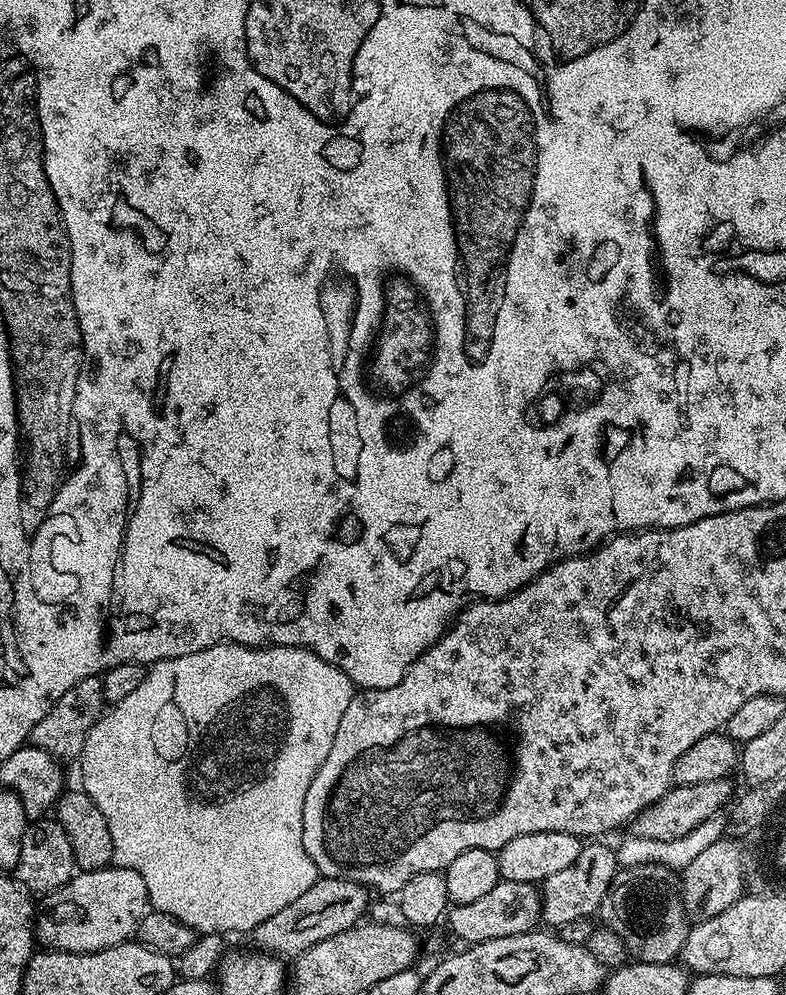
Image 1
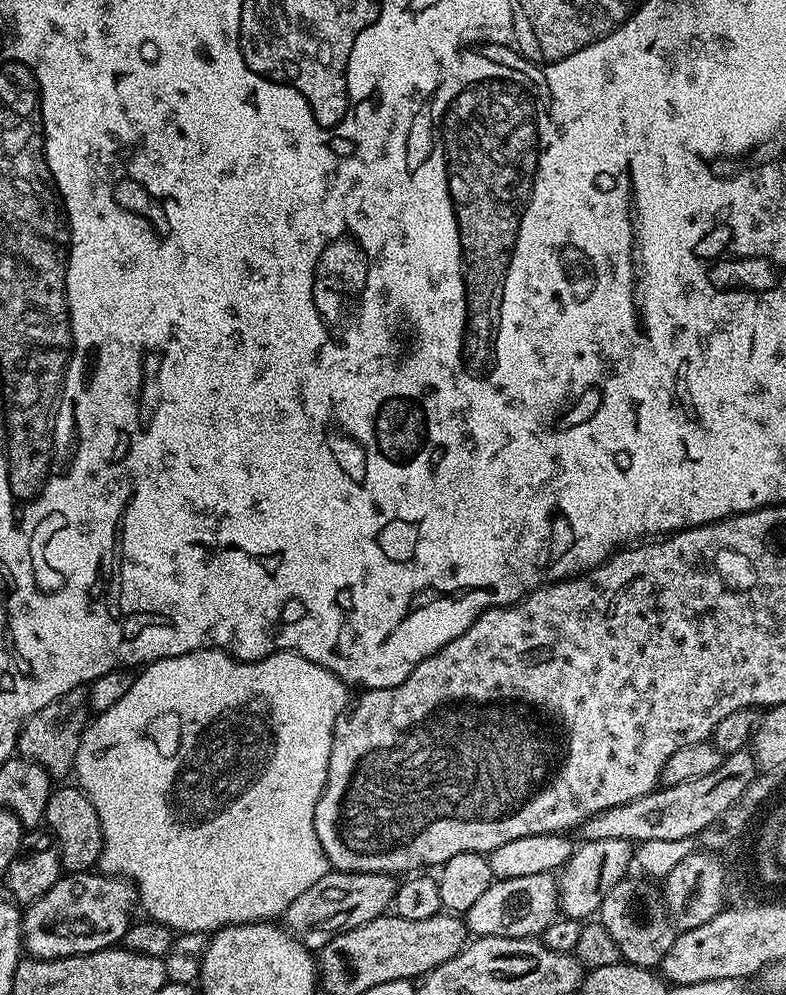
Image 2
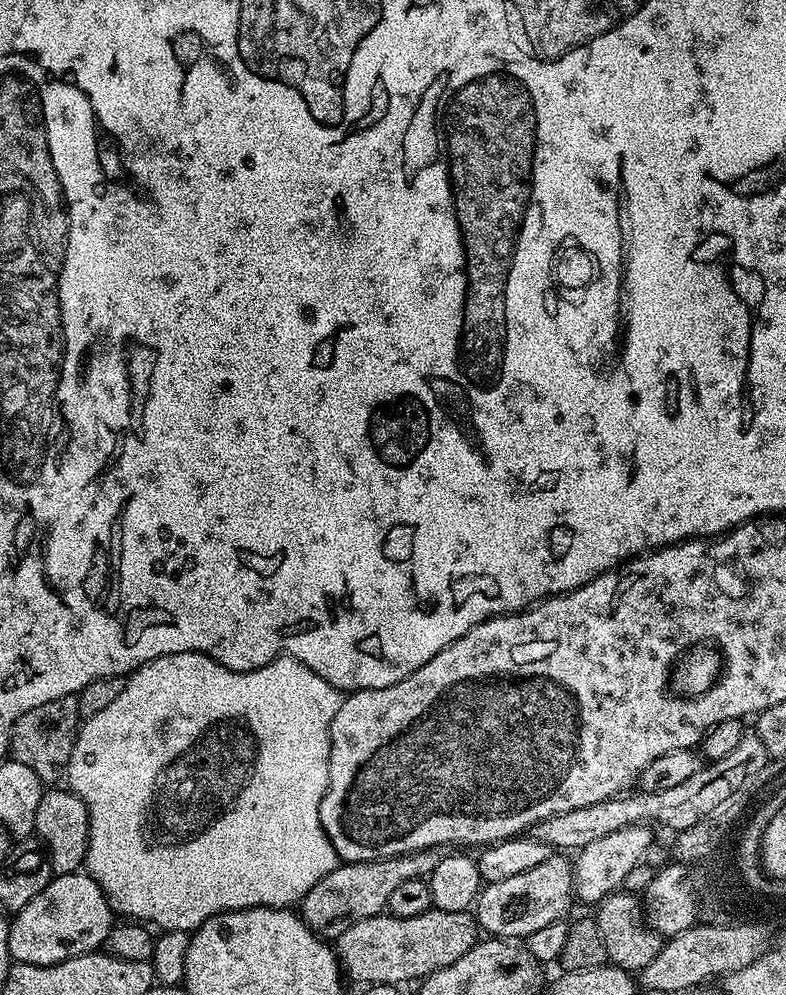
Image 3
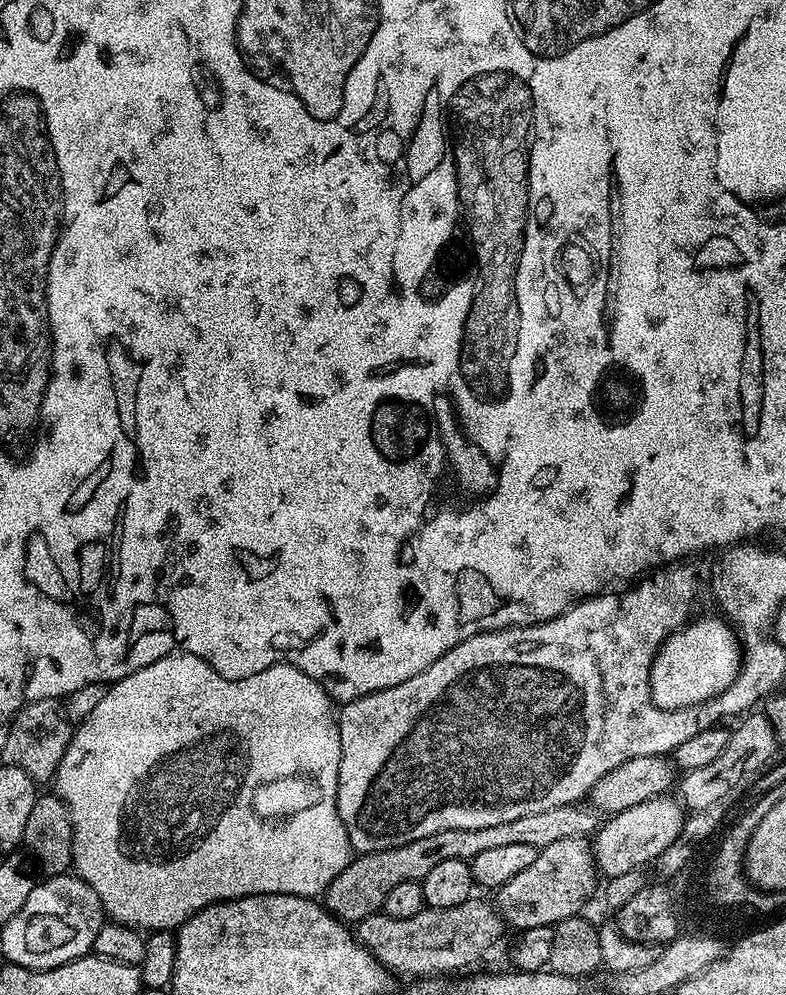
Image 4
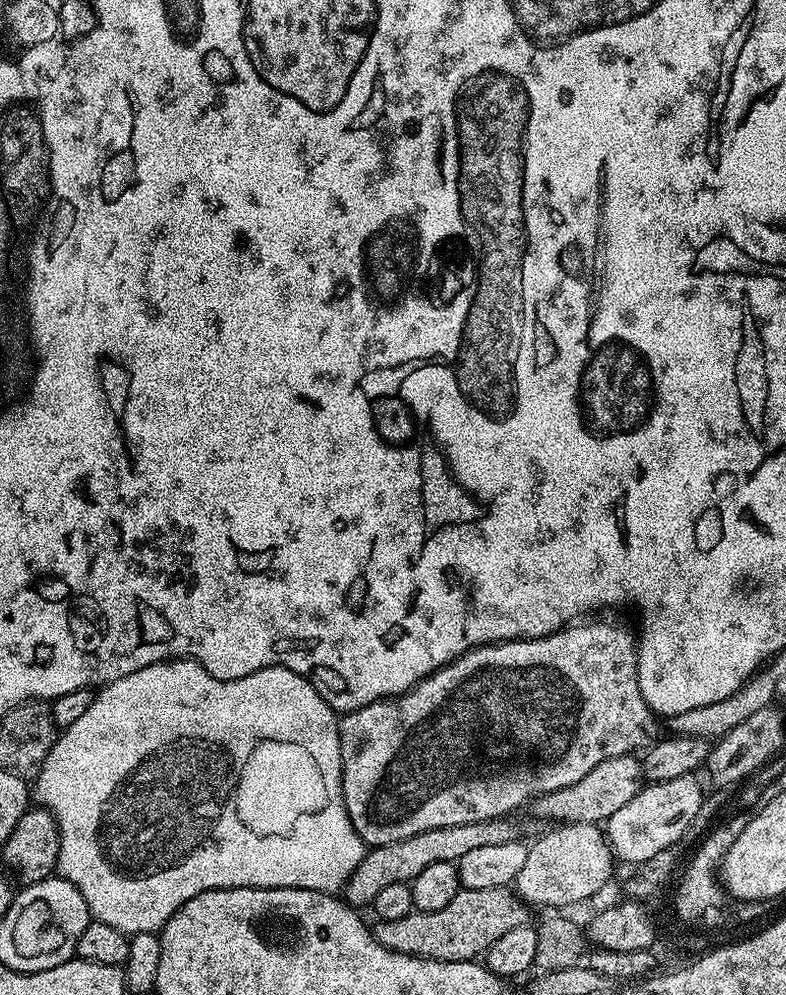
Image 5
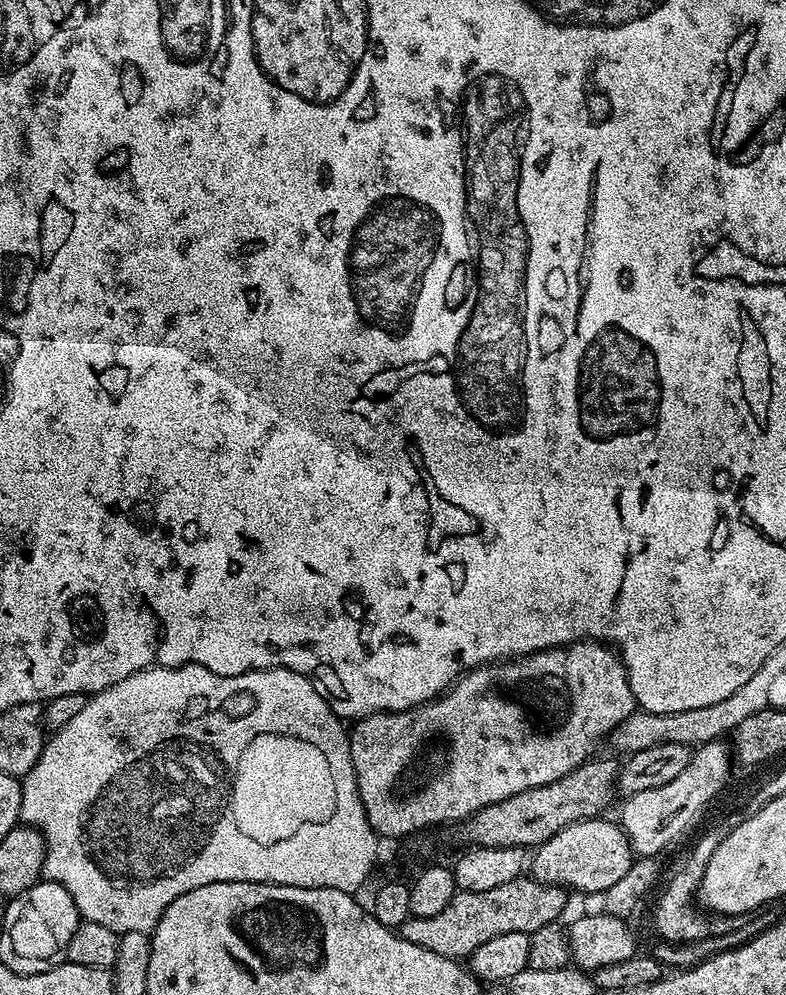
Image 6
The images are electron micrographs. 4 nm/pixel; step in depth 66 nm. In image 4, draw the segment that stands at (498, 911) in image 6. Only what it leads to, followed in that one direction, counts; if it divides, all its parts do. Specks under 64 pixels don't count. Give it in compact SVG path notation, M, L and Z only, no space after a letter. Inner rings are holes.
M472 897L458 906L446 908L425 907L414 918L390 918L383 914L367 916L365 920L355 925L354 932L361 944L372 953L372 956L383 964L389 972L399 974L405 972L411 978L428 978L433 974L444 974L440 972L452 972L460 970L474 963L484 952L488 951L497 940L501 930L504 930L503 921L496 912L495 907Z

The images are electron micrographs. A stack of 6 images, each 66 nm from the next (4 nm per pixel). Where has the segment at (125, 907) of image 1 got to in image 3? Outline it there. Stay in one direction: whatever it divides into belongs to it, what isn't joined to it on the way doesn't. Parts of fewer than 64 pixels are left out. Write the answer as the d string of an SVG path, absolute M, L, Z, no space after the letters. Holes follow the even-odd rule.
M87 871L53 876L52 880L22 911L11 917L8 949L21 964L57 964L69 956L97 951L114 927L114 913L108 895Z

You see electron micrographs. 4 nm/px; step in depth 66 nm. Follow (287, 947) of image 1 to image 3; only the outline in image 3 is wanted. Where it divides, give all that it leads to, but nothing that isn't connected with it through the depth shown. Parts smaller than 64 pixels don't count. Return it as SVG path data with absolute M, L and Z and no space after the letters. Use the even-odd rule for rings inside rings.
M427 848L385 860L337 863L336 868L330 870L330 874L322 878L322 882L318 882L318 886L314 886L304 895L298 911L316 935L325 938L341 936L350 926L371 916L381 915L390 902L390 893L400 883L410 878L427 878L434 866L438 866L441 855L441 849Z

